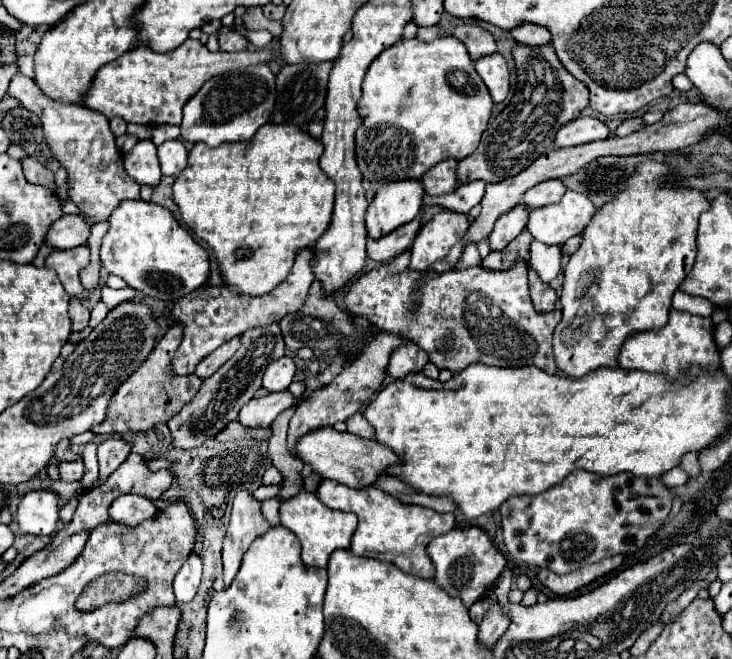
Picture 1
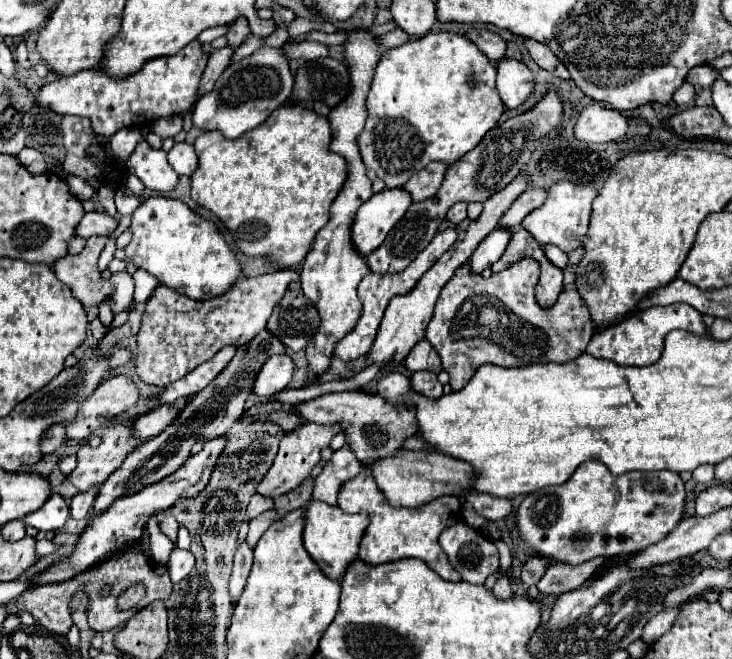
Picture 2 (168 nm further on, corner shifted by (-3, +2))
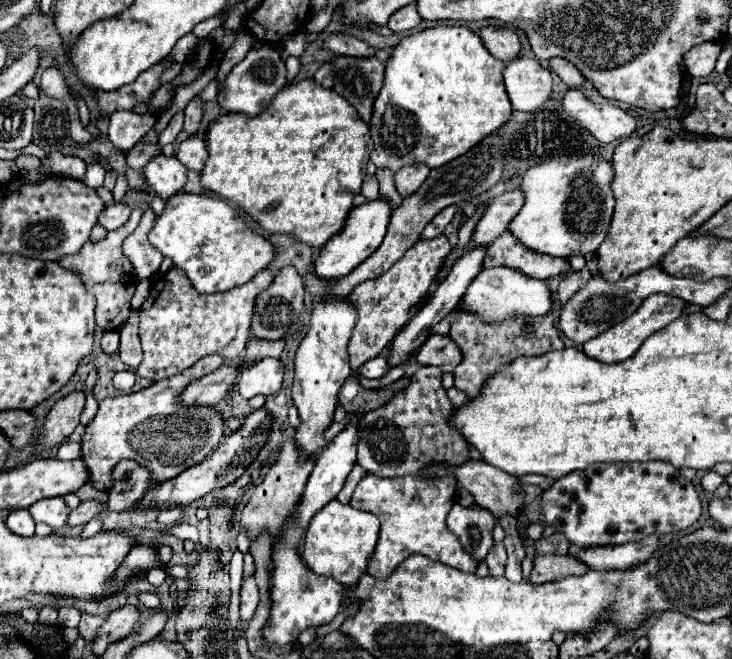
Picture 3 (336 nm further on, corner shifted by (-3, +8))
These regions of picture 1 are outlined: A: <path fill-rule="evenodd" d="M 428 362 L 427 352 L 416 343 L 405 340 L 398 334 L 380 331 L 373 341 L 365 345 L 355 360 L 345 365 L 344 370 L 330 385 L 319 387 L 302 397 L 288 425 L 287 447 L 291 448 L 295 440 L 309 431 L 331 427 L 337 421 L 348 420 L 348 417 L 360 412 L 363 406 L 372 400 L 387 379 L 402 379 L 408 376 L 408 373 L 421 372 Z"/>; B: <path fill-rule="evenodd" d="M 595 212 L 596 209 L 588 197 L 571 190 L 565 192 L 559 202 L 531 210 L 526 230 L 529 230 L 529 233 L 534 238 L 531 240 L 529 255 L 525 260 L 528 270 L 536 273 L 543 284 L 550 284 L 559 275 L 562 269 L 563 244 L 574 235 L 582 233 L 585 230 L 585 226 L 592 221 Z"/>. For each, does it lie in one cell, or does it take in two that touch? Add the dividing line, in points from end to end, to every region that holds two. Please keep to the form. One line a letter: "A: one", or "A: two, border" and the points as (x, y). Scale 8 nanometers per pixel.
A: two, border (405, 341), (389, 356), (385, 367), (387, 378)
B: two, border (534, 238), (546, 244), (562, 245)

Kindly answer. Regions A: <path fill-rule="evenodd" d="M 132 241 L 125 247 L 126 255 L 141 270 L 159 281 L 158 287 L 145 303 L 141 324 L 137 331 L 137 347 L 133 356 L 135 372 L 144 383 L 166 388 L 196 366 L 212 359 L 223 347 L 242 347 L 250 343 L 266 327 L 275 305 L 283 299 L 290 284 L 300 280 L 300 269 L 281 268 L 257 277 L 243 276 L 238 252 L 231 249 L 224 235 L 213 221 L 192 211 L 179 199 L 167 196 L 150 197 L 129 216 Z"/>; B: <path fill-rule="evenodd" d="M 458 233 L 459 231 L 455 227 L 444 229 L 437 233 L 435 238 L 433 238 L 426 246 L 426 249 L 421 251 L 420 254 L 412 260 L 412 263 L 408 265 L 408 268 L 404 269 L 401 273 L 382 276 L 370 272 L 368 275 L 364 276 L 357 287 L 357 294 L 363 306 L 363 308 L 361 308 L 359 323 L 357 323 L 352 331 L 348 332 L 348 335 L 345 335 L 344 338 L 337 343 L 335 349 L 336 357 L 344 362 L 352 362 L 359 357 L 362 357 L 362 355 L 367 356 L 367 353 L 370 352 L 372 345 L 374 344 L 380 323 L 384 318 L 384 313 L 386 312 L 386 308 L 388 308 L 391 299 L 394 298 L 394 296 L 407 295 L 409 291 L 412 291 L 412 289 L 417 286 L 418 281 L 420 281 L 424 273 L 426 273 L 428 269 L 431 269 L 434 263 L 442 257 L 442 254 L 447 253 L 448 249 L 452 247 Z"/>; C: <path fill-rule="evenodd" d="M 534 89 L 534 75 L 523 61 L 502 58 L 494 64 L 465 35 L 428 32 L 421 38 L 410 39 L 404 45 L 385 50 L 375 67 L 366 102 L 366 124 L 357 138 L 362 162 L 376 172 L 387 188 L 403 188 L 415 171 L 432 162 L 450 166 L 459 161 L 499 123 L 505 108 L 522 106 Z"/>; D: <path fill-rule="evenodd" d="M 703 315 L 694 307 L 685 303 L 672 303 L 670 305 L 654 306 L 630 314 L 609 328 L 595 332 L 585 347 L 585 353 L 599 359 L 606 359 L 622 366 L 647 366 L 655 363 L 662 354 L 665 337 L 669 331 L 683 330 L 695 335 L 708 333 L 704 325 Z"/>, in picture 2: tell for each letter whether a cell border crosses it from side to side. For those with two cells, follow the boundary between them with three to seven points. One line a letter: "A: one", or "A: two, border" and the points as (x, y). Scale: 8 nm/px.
A: two, border (242, 276), (220, 296), (203, 300), (190, 298), (165, 284), (159, 284)
B: one
C: two, border (497, 64), (495, 89), (505, 107)
D: one

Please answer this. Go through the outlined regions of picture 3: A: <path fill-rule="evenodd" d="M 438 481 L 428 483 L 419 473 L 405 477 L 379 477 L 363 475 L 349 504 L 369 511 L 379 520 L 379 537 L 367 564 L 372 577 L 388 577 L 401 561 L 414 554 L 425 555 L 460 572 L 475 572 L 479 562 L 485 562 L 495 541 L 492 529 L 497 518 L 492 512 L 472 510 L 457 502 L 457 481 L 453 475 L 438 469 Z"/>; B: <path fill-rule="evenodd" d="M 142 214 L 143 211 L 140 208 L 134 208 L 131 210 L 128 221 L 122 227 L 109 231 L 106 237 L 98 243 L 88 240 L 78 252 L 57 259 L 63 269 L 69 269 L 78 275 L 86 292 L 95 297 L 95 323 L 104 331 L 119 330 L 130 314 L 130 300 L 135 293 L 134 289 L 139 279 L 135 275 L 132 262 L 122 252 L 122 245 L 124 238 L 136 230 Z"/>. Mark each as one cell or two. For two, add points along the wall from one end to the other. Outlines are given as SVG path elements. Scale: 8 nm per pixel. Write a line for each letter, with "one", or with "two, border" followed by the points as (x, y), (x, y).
A: two, border (456, 501), (446, 515), (446, 528), (456, 538), (460, 546), (478, 562)
B: one

